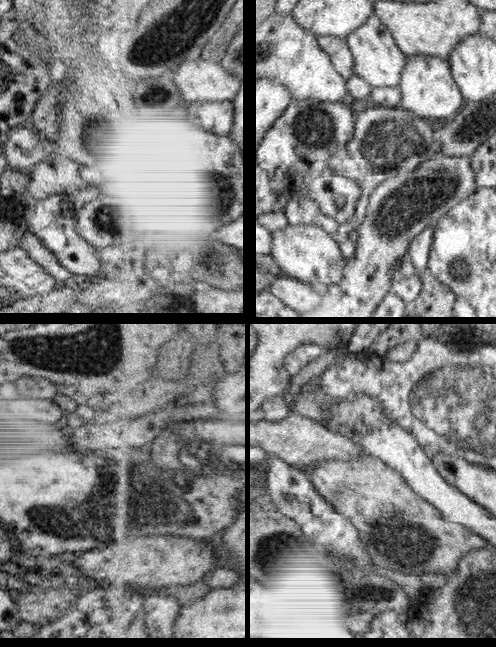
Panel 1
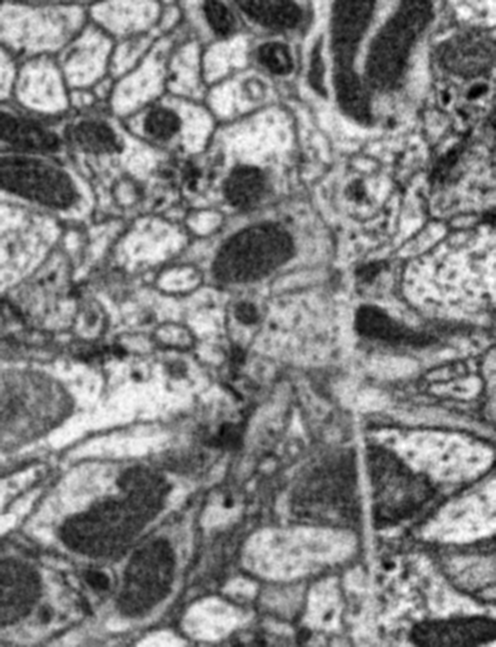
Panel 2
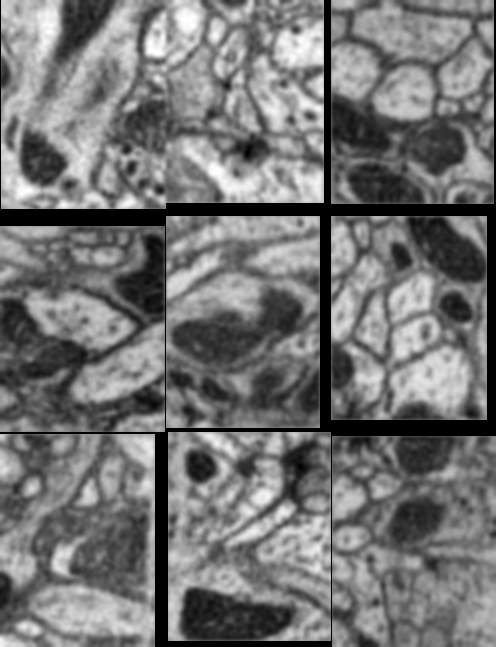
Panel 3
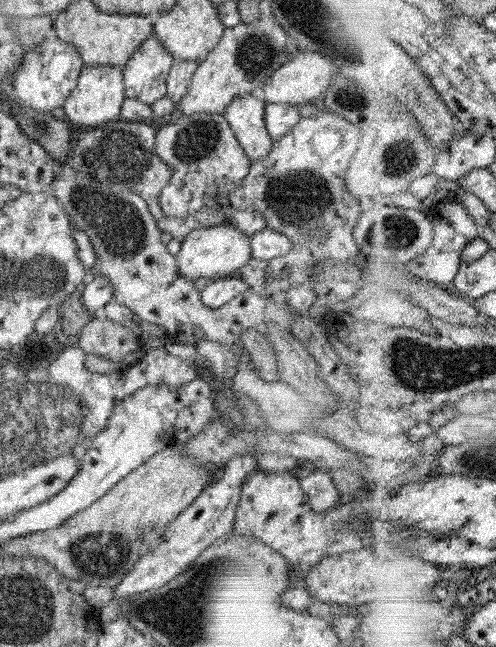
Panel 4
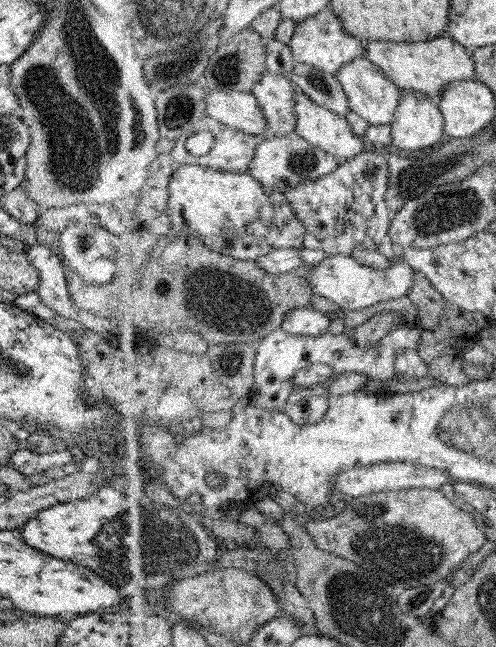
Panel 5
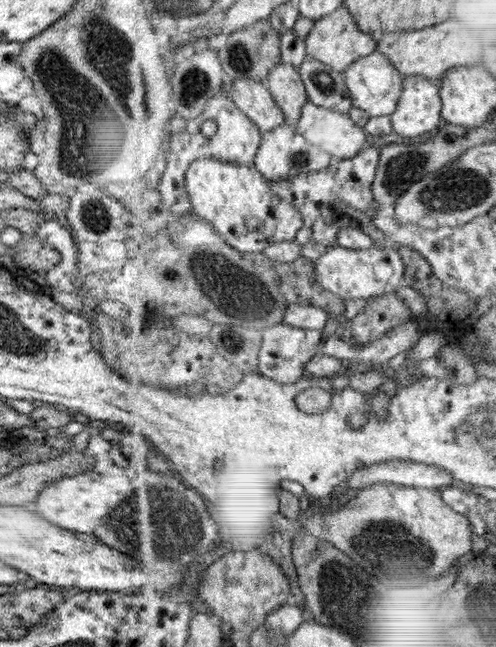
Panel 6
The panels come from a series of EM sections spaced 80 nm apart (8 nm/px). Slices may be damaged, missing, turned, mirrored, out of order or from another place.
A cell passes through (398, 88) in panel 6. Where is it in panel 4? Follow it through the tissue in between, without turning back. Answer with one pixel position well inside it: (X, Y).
(144, 74)

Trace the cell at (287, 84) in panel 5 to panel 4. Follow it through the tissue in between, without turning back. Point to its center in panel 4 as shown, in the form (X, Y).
(244, 115)

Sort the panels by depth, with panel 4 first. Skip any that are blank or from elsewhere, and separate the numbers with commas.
4, 1, 3, 2, 5, 6

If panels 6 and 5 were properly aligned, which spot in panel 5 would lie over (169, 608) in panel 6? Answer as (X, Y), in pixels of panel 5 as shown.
(158, 621)

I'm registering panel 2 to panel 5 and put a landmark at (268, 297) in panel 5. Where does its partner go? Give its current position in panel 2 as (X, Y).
(208, 254)

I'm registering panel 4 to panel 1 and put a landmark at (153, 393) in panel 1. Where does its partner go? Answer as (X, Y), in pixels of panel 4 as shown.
(350, 407)

